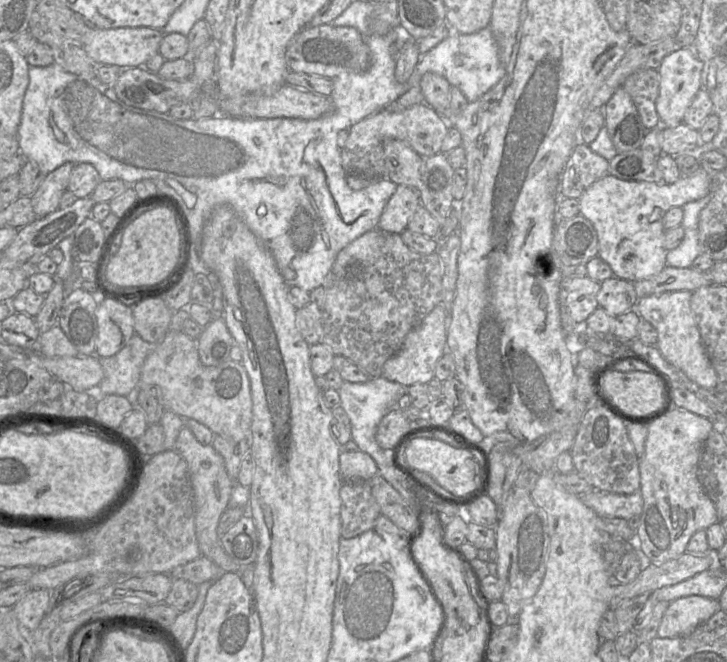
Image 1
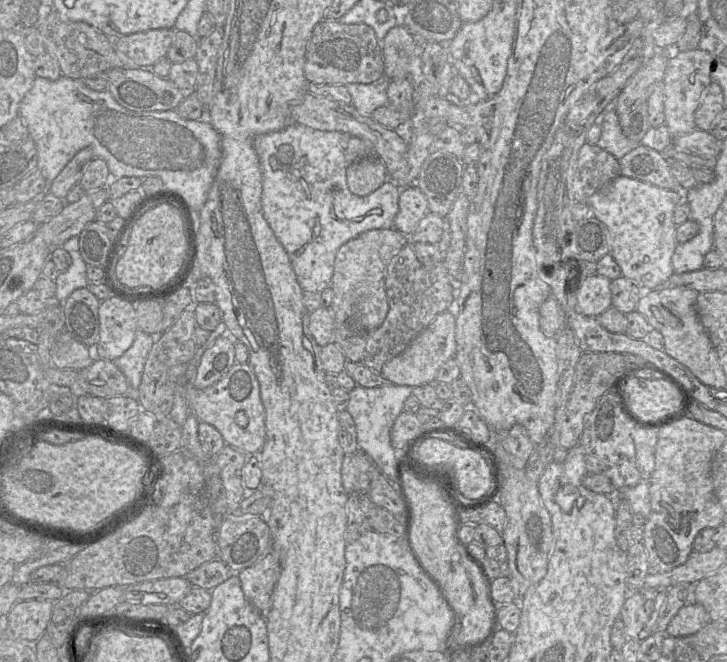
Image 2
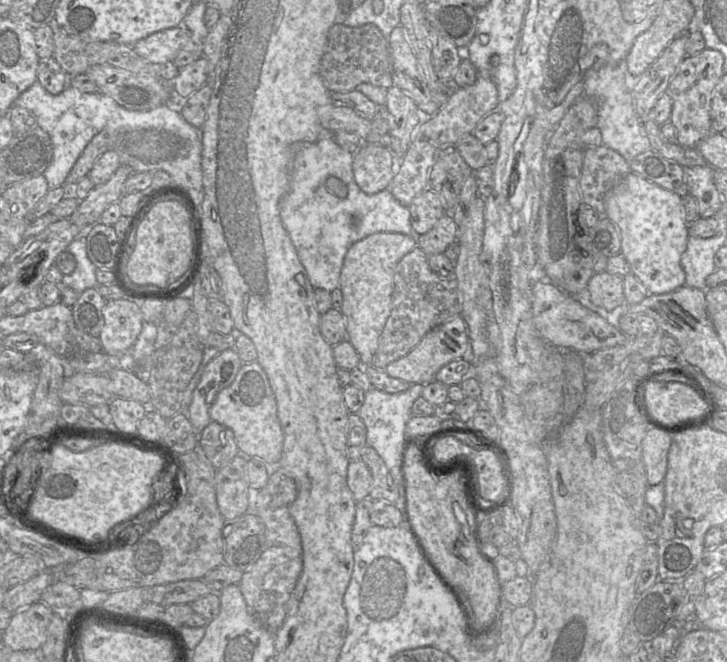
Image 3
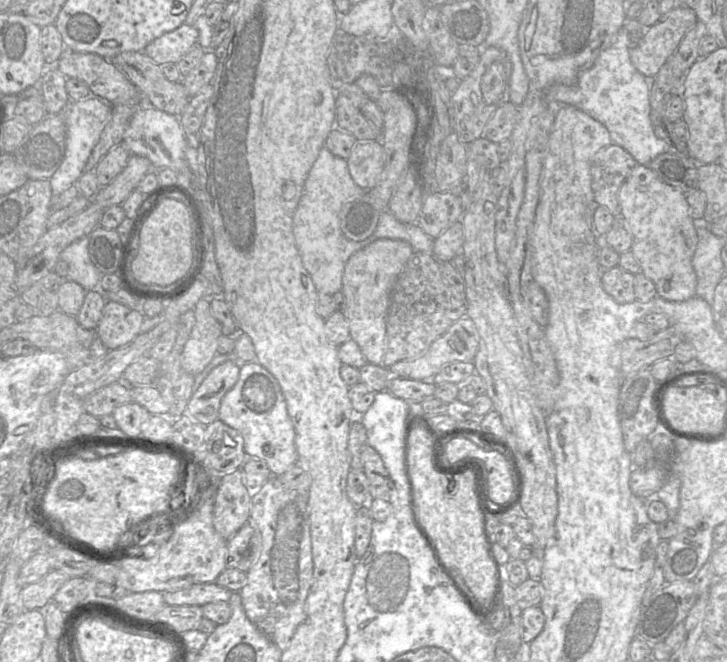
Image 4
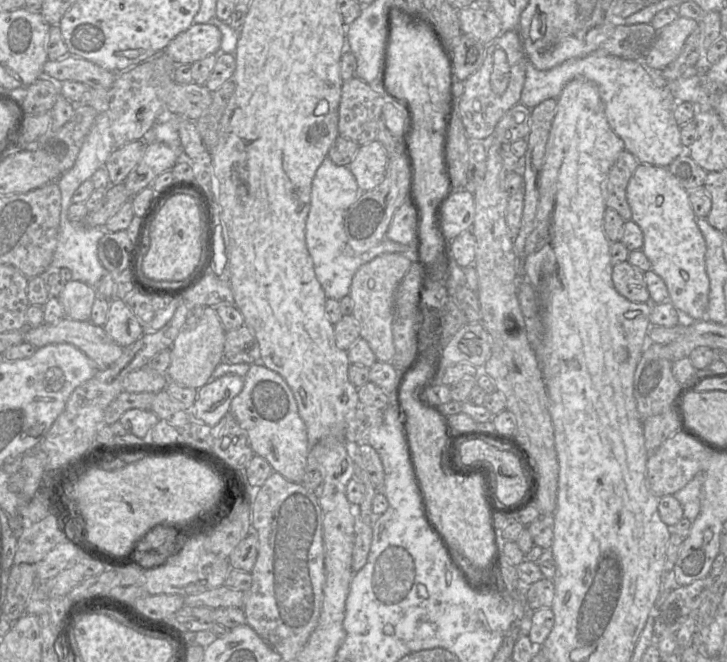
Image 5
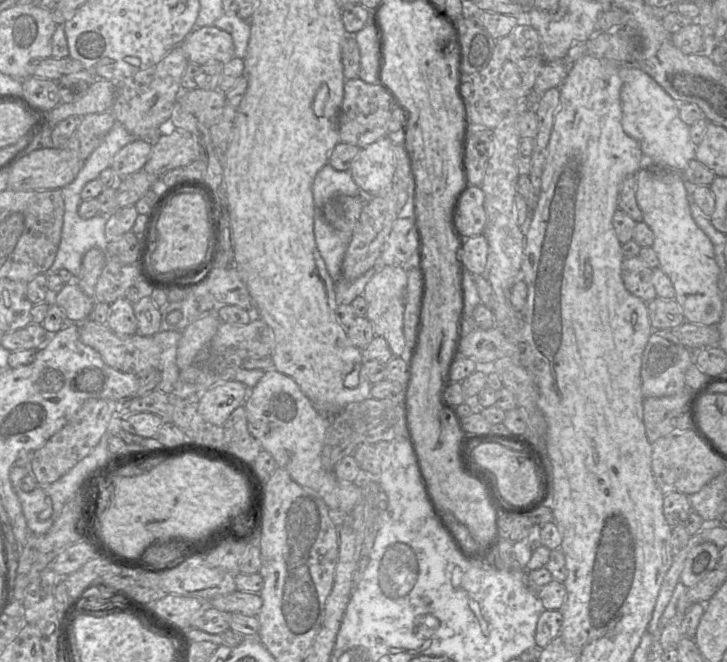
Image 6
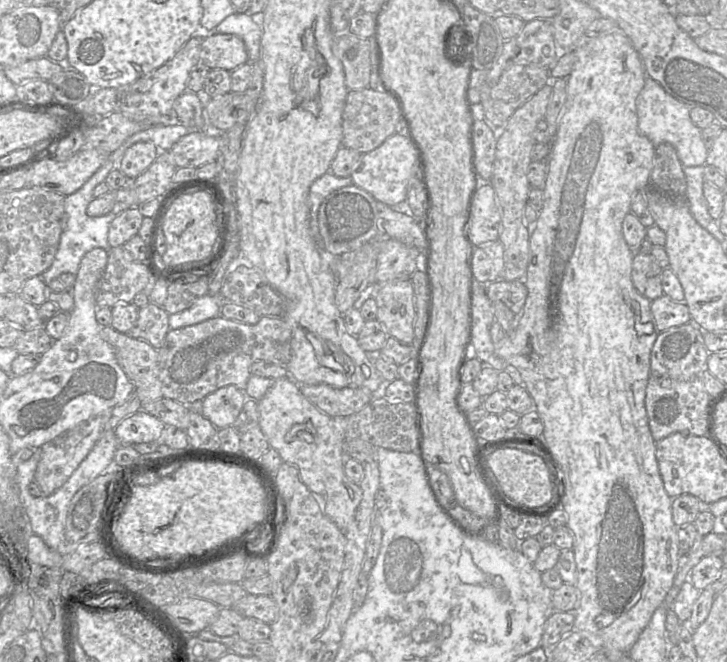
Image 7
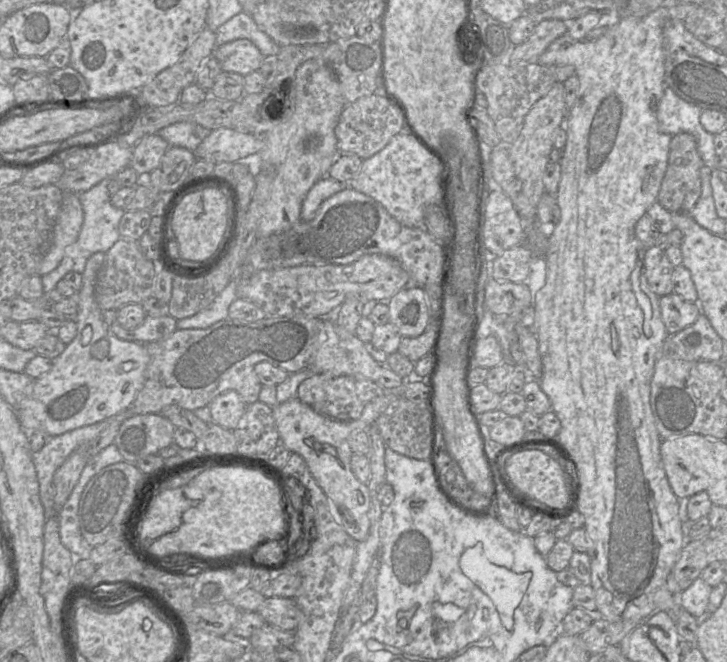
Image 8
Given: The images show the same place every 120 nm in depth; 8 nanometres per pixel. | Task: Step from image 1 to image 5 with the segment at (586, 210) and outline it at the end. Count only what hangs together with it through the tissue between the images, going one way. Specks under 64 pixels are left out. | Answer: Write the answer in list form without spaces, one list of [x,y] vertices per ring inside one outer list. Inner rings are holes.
[[[639,163],[626,188],[626,199],[631,209],[632,221],[642,230],[644,243],[642,251],[651,264],[651,270],[665,282],[669,301],[677,310],[683,311],[693,320],[706,319],[709,295],[709,278],[705,269],[705,239],[698,228],[689,200],[690,192],[685,190],[666,167]]]

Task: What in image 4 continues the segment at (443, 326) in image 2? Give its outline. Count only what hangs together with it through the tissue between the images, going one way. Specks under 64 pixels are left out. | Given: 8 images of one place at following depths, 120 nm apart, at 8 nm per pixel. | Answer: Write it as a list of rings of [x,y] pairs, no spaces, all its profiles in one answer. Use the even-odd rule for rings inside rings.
[[[464,316],[453,323],[448,330],[436,339],[427,352],[419,358],[396,362],[389,371],[392,377],[422,381],[434,377],[442,368],[454,362],[473,362],[479,348],[479,333],[474,322]]]

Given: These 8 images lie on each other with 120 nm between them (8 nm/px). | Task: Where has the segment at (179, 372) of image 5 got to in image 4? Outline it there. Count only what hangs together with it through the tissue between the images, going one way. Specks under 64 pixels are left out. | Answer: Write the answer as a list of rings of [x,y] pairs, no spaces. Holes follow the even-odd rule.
[[[210,298],[200,299],[194,307],[195,324],[180,356],[182,368],[196,376],[217,354],[221,325],[212,314]]]

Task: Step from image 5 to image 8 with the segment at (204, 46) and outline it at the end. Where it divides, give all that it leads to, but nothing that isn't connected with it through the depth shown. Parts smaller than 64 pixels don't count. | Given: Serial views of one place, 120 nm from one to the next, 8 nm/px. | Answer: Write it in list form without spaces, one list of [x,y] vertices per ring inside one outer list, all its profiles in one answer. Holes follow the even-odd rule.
[[[237,39],[215,48],[214,56],[222,71],[246,76],[260,68],[264,56],[248,39]]]

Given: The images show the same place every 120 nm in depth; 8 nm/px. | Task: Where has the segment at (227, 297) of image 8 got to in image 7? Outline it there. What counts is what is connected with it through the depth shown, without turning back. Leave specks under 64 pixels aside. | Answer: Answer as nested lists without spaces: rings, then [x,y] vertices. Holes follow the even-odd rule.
[[[203,295],[198,298],[188,309],[170,314],[170,329],[178,329],[190,325],[195,325],[208,319],[220,315],[221,307],[224,304],[222,297],[219,295]]]

